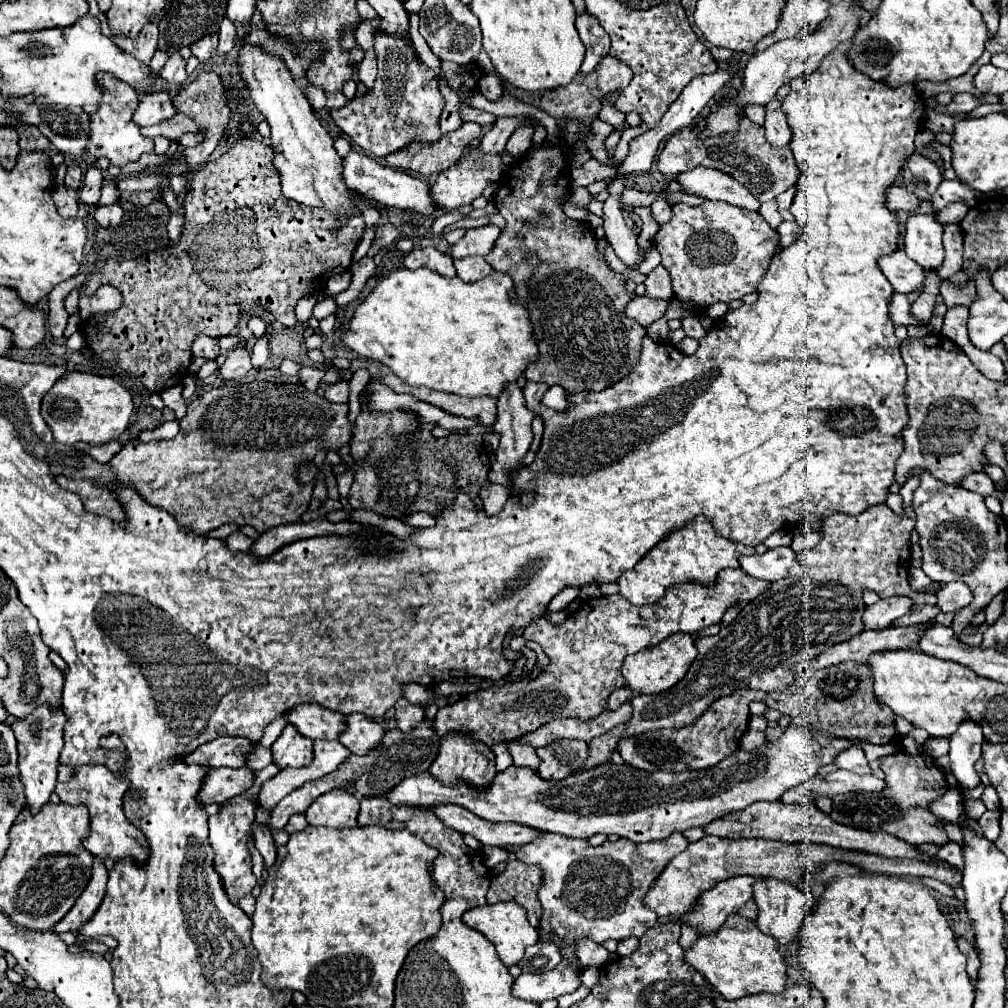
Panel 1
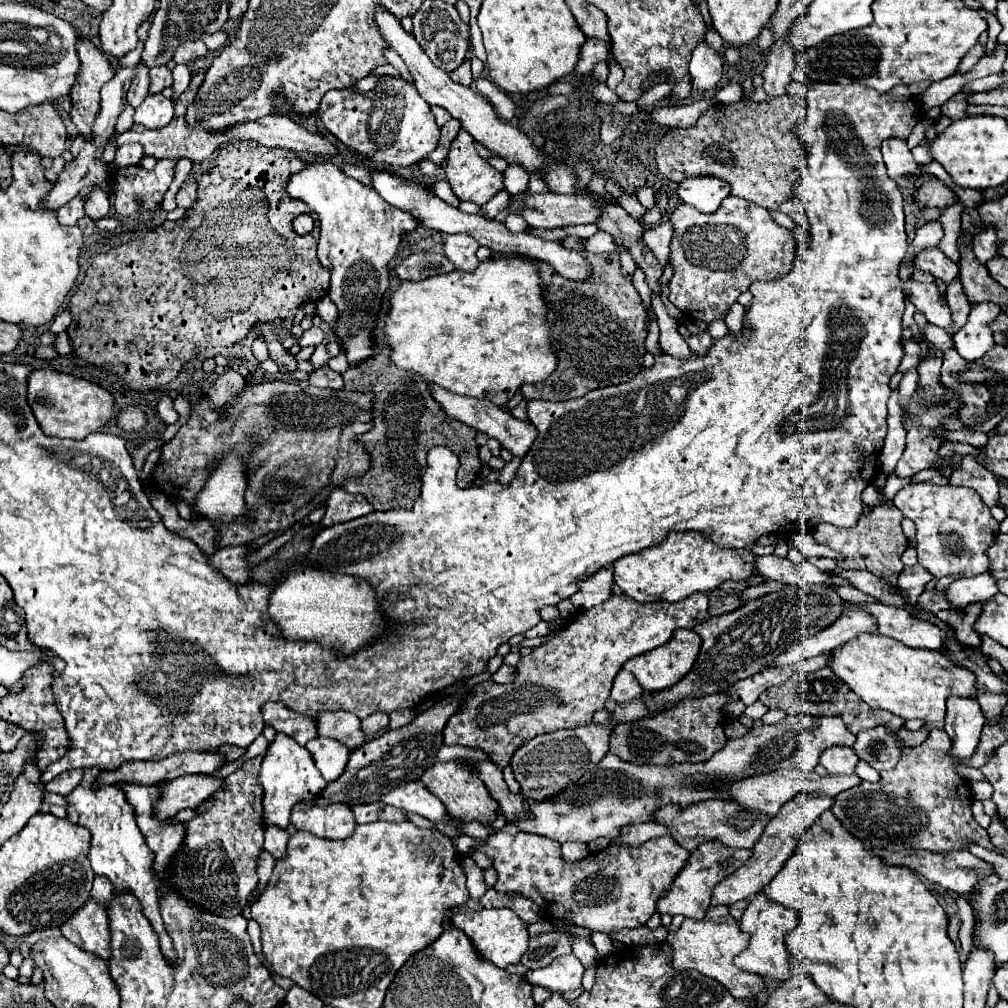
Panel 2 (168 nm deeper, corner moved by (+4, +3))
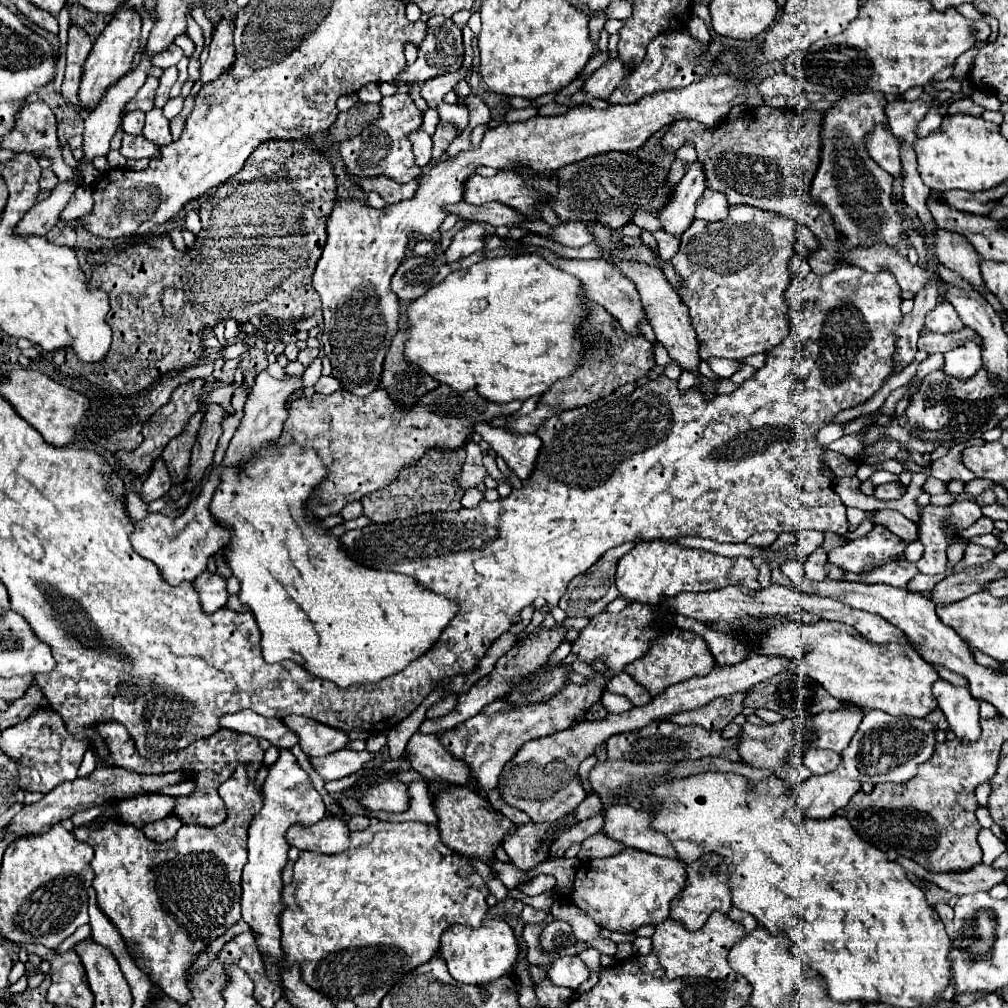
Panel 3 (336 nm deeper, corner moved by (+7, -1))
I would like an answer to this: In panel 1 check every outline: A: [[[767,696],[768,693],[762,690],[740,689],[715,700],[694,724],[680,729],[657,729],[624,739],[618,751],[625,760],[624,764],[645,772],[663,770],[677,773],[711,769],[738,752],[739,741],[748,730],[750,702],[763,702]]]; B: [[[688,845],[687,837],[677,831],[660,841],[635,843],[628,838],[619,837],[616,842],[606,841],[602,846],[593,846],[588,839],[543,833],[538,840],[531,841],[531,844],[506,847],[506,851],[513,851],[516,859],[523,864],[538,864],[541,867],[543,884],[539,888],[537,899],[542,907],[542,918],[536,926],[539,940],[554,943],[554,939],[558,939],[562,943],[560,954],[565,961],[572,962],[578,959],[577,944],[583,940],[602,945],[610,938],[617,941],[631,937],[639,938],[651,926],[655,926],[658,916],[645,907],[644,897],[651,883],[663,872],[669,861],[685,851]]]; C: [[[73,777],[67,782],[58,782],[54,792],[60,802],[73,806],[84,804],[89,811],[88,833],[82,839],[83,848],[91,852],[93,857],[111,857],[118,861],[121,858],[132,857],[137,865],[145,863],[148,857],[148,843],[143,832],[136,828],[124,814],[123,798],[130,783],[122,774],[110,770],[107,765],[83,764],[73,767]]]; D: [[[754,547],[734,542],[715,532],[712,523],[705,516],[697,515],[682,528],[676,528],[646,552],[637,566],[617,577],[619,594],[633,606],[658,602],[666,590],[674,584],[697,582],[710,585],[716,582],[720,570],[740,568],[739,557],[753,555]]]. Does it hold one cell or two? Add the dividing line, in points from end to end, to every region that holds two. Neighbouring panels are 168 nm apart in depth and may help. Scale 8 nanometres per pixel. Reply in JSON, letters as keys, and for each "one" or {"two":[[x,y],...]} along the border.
{"A":"one","B":"one","C":"one","D":"one"}

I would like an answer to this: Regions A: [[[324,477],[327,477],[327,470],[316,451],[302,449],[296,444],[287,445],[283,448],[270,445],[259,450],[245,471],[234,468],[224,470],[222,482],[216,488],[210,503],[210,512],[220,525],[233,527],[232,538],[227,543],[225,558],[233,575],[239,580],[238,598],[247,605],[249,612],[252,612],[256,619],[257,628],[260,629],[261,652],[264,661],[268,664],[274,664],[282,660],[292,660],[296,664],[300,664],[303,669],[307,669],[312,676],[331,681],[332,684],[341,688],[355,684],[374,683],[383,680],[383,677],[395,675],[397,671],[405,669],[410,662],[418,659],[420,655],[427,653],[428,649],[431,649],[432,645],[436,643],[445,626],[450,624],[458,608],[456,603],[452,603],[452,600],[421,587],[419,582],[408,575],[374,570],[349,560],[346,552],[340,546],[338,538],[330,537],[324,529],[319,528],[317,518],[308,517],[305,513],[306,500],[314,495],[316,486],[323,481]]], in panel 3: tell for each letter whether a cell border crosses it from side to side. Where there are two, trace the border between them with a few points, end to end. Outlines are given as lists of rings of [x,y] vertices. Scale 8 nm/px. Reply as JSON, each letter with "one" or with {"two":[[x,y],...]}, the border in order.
{"A":"one"}

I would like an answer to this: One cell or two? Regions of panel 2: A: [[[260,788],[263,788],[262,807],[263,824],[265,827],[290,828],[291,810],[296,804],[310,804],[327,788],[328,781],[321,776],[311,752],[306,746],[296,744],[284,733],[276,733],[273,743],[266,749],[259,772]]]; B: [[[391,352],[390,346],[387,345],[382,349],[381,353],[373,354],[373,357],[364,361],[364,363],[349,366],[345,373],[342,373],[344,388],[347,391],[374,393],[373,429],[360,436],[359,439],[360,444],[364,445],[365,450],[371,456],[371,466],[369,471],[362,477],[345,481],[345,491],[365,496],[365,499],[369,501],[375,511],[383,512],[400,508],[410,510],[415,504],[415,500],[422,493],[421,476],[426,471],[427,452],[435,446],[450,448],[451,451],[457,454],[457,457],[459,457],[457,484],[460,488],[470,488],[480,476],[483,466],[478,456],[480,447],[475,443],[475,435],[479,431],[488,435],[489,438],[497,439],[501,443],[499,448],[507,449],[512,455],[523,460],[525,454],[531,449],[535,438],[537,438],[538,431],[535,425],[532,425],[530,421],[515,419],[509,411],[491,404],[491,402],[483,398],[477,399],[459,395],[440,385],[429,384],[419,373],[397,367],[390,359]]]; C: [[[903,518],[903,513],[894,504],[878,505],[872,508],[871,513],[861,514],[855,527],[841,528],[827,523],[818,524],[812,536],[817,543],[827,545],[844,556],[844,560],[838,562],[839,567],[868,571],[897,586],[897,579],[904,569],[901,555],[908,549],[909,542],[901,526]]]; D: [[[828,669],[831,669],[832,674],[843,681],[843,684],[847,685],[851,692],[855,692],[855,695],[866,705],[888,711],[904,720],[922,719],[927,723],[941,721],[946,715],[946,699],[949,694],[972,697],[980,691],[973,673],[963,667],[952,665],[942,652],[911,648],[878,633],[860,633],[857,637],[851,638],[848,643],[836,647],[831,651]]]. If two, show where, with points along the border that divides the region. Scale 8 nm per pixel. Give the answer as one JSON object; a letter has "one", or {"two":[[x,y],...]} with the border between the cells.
{"A":"one","B":{"two":[[430,384],[430,392],[444,412],[448,416],[469,424],[477,431]]},"C":"one","D":"one"}

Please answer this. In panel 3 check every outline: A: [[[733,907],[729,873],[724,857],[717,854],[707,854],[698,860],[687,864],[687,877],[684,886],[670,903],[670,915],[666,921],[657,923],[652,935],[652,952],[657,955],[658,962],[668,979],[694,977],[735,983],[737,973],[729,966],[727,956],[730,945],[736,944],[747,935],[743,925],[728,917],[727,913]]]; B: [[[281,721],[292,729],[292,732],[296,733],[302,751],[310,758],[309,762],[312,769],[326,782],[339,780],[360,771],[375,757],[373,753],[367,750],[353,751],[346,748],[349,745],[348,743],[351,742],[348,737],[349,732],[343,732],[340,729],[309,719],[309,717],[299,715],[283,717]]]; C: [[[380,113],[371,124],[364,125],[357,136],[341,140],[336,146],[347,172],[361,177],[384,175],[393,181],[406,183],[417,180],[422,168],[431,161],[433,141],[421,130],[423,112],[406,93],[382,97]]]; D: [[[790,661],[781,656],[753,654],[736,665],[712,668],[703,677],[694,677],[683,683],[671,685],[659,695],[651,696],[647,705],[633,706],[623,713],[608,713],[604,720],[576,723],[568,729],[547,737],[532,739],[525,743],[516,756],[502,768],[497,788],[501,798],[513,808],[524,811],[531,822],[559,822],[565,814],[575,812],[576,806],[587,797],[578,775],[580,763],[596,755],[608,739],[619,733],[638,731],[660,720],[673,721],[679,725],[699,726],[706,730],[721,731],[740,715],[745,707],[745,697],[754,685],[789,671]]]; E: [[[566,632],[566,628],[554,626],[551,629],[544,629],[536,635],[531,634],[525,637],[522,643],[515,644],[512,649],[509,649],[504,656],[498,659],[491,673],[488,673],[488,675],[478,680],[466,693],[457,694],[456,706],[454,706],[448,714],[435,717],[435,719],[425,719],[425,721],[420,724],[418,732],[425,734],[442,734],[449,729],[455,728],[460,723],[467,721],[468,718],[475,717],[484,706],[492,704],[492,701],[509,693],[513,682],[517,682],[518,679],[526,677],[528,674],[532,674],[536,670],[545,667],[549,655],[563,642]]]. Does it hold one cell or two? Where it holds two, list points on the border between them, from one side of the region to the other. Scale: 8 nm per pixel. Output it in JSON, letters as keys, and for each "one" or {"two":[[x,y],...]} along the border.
{"A":{"two":[[726,914],[714,911],[697,929],[689,929],[682,922],[668,918]]},"B":{"two":[[345,748],[339,748],[328,754],[312,756],[310,758]]},"C":{"two":[[420,130],[416,130],[408,138],[412,145],[414,161],[421,168]]},"D":{"two":[[749,690],[740,690],[726,696],[712,698],[698,707],[671,714],[667,719]]},"E":"one"}

